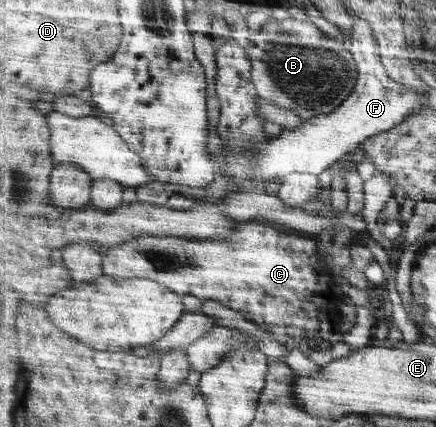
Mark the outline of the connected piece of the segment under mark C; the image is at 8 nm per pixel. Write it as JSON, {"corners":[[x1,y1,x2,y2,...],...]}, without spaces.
{"corners":[[243,221,236,235,227,240,195,240,178,236,145,236,135,238,105,250,105,273,115,279,149,278,181,295,197,295,204,300,214,299,227,308,240,311,247,319,271,331,289,351,302,347,303,341,319,339,321,319,319,312,330,314,333,324,339,325,339,310,346,294,329,269,327,261,319,254,319,241,287,235,269,225]]}

